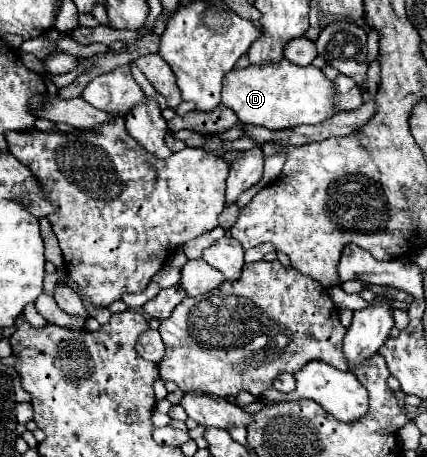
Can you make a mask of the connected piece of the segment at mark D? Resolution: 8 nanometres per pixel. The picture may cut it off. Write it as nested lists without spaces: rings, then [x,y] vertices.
[[[281,60],[281,64],[249,64],[247,68],[239,70],[233,68],[225,74],[223,80],[223,92],[221,92],[221,104],[231,108],[241,124],[253,124],[253,126],[265,126],[269,130],[281,130],[291,128],[299,124],[319,124],[321,120],[327,120],[329,116],[335,116],[335,88],[333,82],[325,78],[325,74],[315,66],[297,66],[289,64],[287,60]]]

